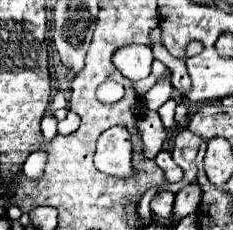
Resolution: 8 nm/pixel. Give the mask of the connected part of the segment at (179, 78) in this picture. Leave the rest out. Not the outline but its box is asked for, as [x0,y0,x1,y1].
[152,43,190,93]

